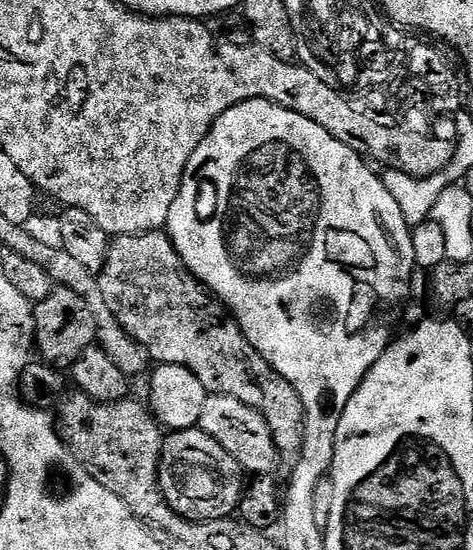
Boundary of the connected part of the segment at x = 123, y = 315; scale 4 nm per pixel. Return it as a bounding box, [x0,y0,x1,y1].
[99,232,305,459]

